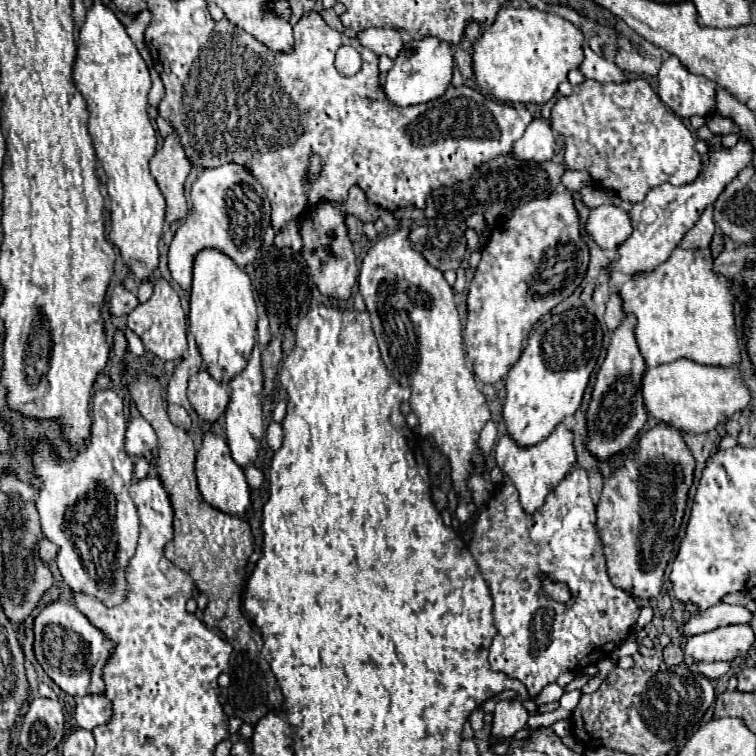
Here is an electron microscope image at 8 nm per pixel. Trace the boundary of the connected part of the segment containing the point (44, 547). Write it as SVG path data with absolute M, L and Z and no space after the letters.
M44 537L38 541L38 555L40 555L42 563L52 561L56 557L56 553L58 553L58 549L56 549L56 545L52 545L52 541L48 541Z

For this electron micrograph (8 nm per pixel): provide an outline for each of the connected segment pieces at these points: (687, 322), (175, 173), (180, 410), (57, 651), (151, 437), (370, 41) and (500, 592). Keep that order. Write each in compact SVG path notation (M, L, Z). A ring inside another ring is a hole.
M676 247L666 263L662 263L654 271L638 273L622 285L620 295L624 299L624 313L632 311L638 317L634 333L638 339L640 353L646 359L648 367L666 365L682 357L702 365L720 365L720 367L732 367L740 363L736 315L734 315L734 303L736 303L734 285L728 277L716 273L712 269L712 263L714 259L710 255L710 249Z
M170 133L162 147L150 159L150 173L156 179L164 199L166 199L166 221L174 223L180 221L186 211L186 197L184 197L184 181L190 173L192 163L180 145L180 137Z
M168 405L168 417L170 417L170 421L176 425L176 427L182 427L182 429L190 429L190 425L192 425L192 421L190 421L190 415L186 413L186 409L184 407L180 407L180 405Z
M54 601L46 605L34 619L34 655L44 673L72 697L104 691L100 673L110 657L110 649L112 643L96 627L92 627L72 603Z
M142 417L130 419L126 427L126 453L132 457L146 457L150 459L156 451L156 433L148 421Z
M366 29L358 33L358 41L364 47L372 49L376 55L388 55L390 59L396 59L404 47L400 33L392 29Z
M582 467L572 469L534 515L526 515L518 501L516 487L504 475L502 487L488 501L488 509L478 513L474 537L468 547L494 599L494 627L498 635L490 645L490 669L524 683L530 697L536 697L546 685L556 683L560 673L584 669L610 657L610 653L630 635L632 625L638 621L640 607L636 601L626 591L614 587L608 579L602 541L596 531L596 507L590 499L588 475ZM544 577L564 583L570 591L570 601L560 603L550 599L542 591Z

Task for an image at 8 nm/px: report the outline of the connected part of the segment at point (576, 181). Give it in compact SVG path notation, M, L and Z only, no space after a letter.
M566 171L562 185L564 185L568 191L576 193L576 191L580 191L582 187L592 185L592 177L590 177L588 171Z

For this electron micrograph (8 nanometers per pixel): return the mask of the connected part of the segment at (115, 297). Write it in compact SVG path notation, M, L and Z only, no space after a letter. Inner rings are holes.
M114 285L108 289L108 307L114 317L128 315L136 305L138 305L136 295L126 291L122 285Z

